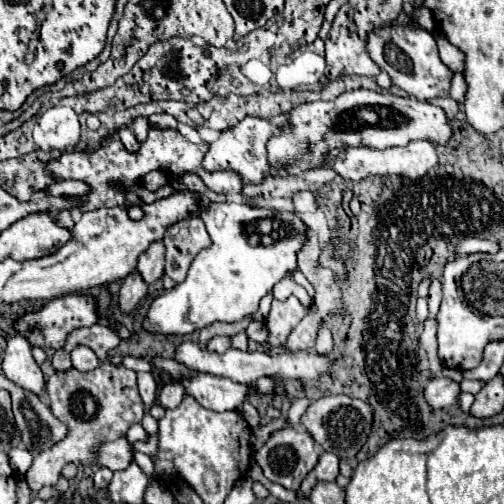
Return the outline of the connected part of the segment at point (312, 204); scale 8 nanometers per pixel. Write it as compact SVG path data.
M296 192L292 196L294 202L294 212L298 214L306 214L306 212L314 212L316 210L316 194L314 192Z

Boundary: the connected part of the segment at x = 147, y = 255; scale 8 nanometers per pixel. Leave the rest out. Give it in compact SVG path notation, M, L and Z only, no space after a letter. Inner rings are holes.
M152 242L150 248L138 258L138 274L146 284L154 284L164 274L164 244Z

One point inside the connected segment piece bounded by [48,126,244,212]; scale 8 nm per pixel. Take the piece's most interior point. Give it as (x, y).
(110, 170)

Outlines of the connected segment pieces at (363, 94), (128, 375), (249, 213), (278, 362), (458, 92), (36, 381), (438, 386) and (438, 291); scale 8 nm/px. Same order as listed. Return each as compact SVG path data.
M354 90L340 94L336 100L300 104L286 114L288 120L280 124L280 134L268 140L266 150L268 164L272 164L272 168L284 170L288 176L304 176L310 170L322 168L324 156L328 156L332 148L364 146L386 150L404 146L410 140L430 140L434 144L446 144L452 136L442 108L430 102L378 94L372 90Z
M102 362L92 372L78 372L74 368L66 372L54 372L46 380L46 394L50 398L52 414L68 426L68 432L64 440L38 454L34 458L34 464L26 472L26 480L34 496L42 486L56 484L60 470L68 462L76 466L92 466L104 442L124 436L132 424L142 420L142 398L136 386L136 372L124 366L112 366L110 362Z
M224 202L208 204L200 218L208 226L208 234L212 234L212 246L194 258L184 282L174 284L174 288L154 298L142 324L150 334L184 336L212 322L242 320L254 314L262 296L296 268L296 250L304 242L306 226L294 212Z
M192 340L182 342L176 348L174 358L176 358L176 362L188 366L194 372L208 372L212 376L230 378L232 382L240 382L240 384L252 384L260 376L276 376L280 380L292 380L292 378L310 380L310 378L318 378L320 374L324 374L330 368L330 364L332 364L330 358L314 354L310 350L306 350L306 352L294 352L294 354L268 354L268 352L242 352L242 350L230 348L222 356L222 354L210 352L208 348L200 346L198 342L192 342Z
M456 74L456 76L452 78L450 96L452 96L456 102L464 102L464 96L466 96L466 80L464 80L464 74Z
M22 336L8 340L2 370L12 382L22 386L24 390L32 390L36 394L40 394L40 390L44 390L42 370L32 358L32 350L30 350L28 340Z
M432 378L424 388L424 398L432 408L450 408L458 400L458 384L450 378Z
M432 282L430 284L430 294L428 294L428 306L430 306L430 318L438 316L438 308L440 308L440 300L442 300L442 284L440 282Z

